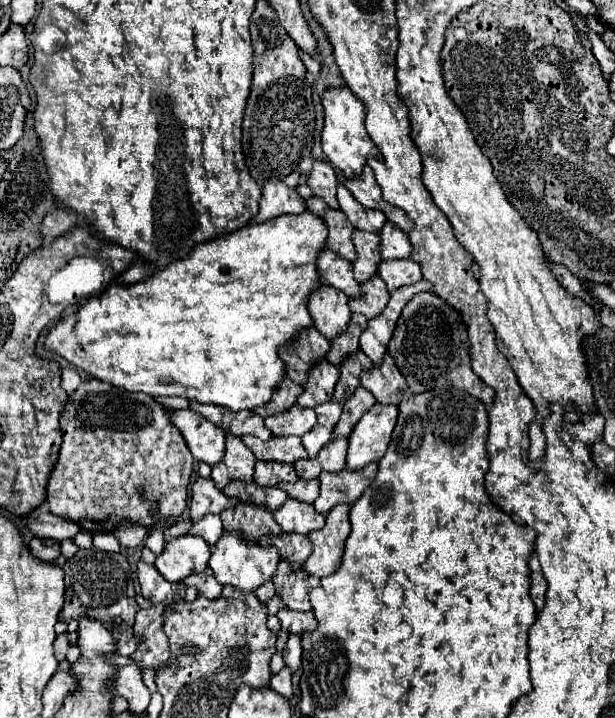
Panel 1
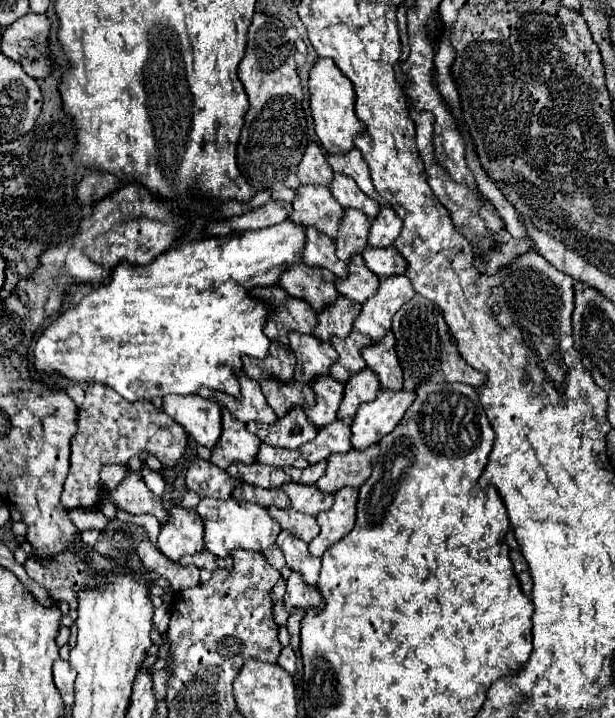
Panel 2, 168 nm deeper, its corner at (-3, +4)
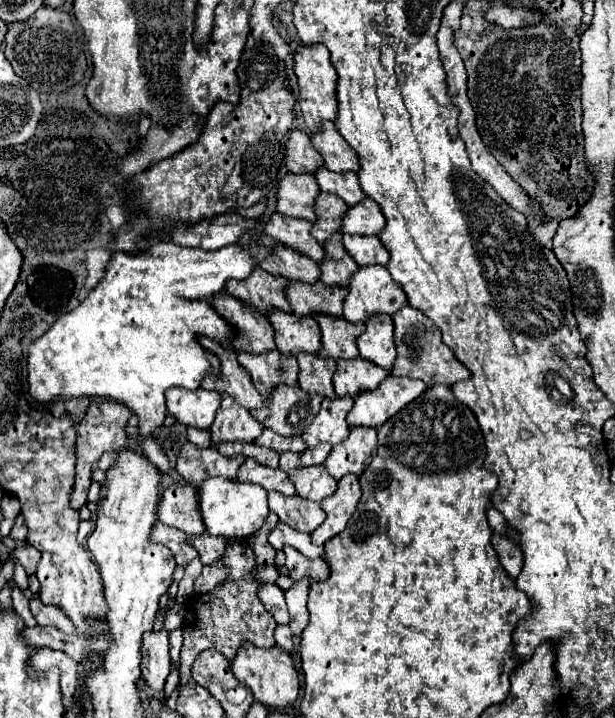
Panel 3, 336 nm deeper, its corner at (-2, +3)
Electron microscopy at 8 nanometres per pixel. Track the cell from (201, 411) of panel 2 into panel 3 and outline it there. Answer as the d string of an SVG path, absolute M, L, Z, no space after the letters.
M172 387L166 393L168 411L174 413L178 423L196 429L210 429L222 397L216 391L188 391L182 387Z

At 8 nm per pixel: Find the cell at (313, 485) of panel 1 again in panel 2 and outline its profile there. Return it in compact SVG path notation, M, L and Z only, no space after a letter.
M321 460L317 464L311 464L311 466L303 468L303 470L299 470L299 468L285 468L285 472L291 476L293 482L299 482L299 484L315 484L323 476L325 468L327 468L327 462Z

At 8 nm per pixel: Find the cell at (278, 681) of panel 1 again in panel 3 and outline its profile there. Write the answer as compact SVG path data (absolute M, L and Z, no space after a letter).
M278 625L274 635L276 635L276 645L278 645L282 651L290 653L290 651L292 651L292 633L290 633L288 625Z

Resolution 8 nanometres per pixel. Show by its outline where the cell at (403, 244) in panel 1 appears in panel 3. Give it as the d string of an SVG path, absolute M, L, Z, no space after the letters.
M366 197L362 203L348 209L344 215L344 233L350 235L362 235L362 237L378 237L380 229L384 229L384 215L380 213L380 207L376 201Z

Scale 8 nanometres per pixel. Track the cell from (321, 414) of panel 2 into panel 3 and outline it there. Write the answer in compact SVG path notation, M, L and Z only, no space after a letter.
M300 353L300 389L308 395L322 395L322 397L336 397L332 377L336 373L336 361L322 359L318 355Z

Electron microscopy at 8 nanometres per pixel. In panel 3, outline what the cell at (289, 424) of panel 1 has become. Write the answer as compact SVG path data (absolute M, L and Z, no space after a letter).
M270 351L262 355L252 355L252 353L238 353L240 365L250 373L256 389L260 395L270 401L272 393L280 385L288 387L298 387L298 361L296 357L282 355L280 351Z

